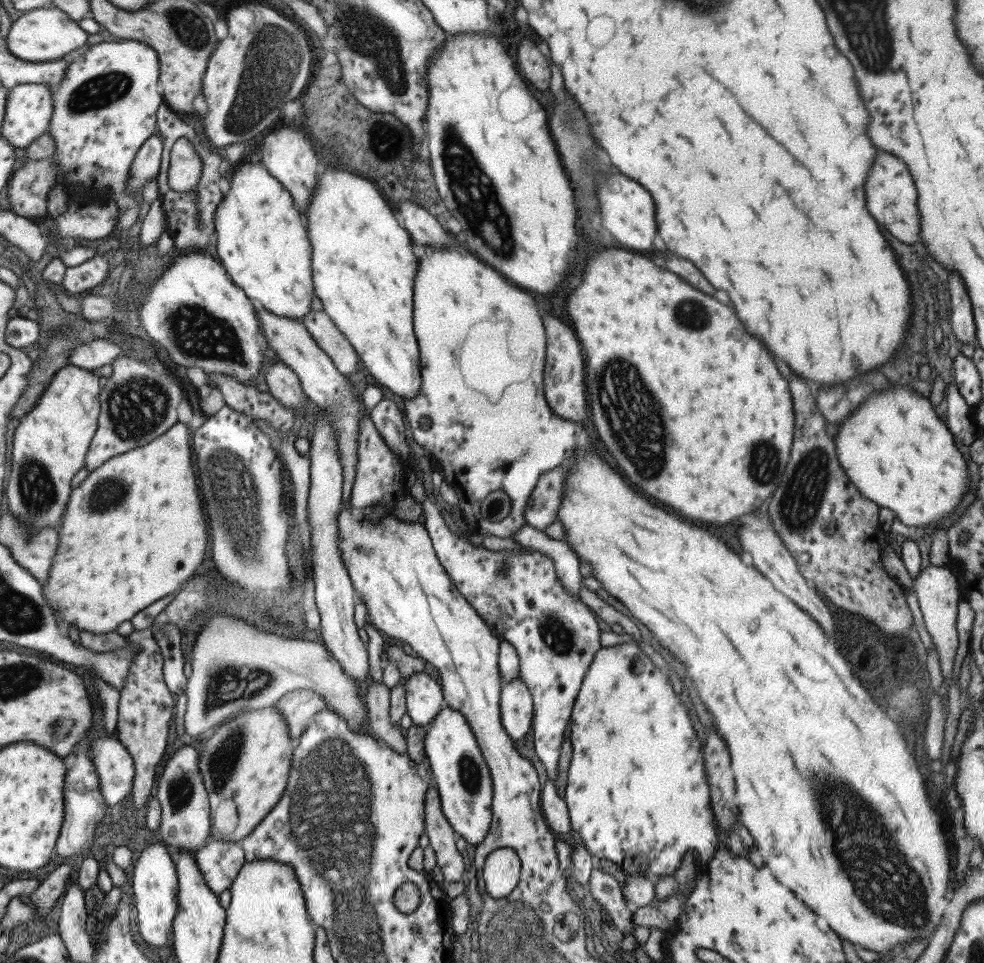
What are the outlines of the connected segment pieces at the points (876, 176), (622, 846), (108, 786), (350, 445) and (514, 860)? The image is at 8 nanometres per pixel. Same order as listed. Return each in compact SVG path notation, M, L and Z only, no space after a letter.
M876 153L872 170L868 174L868 180L864 185L868 212L876 218L878 224L882 224L892 236L908 244L920 242L920 215L917 205L918 191L914 185L914 179L908 171L903 160L890 153Z
M618 644L603 647L594 656L594 662L588 667L584 676L582 688L578 691L576 702L572 710L571 723L568 726L567 742L572 745L573 753L567 771L567 785L563 799L567 804L571 828L574 834L580 834L581 842L596 859L610 860L628 875L659 878L659 876L672 874L686 860L688 854L695 854L700 864L705 867L714 859L720 846L720 838L713 826L714 812L711 805L711 792L708 787L707 768L703 757L702 745L696 737L692 727L689 712L679 697L674 693L672 684L667 676L662 674L660 668L652 666L652 661L634 644Z
M114 735L100 736L90 740L90 754L98 779L101 795L108 807L131 796L134 784L134 761L123 744Z
M258 307L261 331L266 337L267 345L276 354L276 359L290 367L300 379L304 394L315 402L320 410L329 412L329 421L335 426L338 448L343 464L343 500L351 498L351 490L355 479L358 448L358 427L360 404L356 401L354 388L348 377L342 374L333 363L333 360L324 352L316 341L311 338L302 321L289 319L288 317L273 315L270 311Z
M497 848L486 857L483 880L492 898L508 896L516 888L520 875L521 860L512 848Z

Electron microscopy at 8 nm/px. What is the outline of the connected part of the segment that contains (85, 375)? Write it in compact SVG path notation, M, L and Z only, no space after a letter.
M78 366L61 368L14 430L5 496L15 519L28 529L56 529L63 520L73 490L72 478L85 467L85 456L101 413L98 378L92 371Z

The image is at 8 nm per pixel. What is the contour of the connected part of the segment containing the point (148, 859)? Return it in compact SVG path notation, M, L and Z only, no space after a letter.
M164 842L151 843L140 854L134 864L131 895L134 895L134 910L138 912L138 930L142 938L154 946L164 946L172 932L178 912L178 879L174 862L166 851Z

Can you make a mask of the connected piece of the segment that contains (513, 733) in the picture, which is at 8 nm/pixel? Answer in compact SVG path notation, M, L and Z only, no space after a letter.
M518 679L502 682L500 720L513 741L520 740L532 726L533 698L524 682Z

